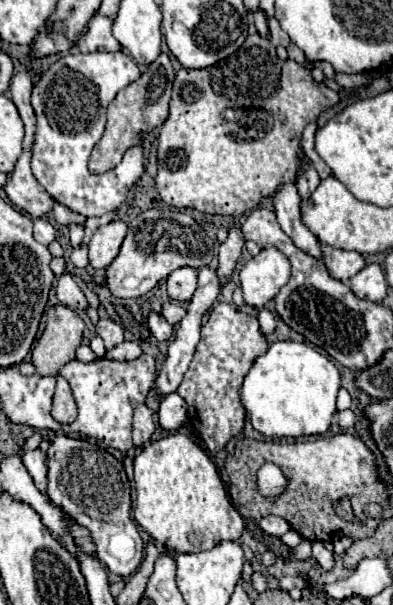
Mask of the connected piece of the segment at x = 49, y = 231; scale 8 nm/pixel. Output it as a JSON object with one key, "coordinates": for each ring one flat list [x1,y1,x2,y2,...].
{"coordinates":[[34,220,34,238,36,238,40,244,48,246,48,244,56,238,56,230,54,230,52,224,46,222,46,220]]}

